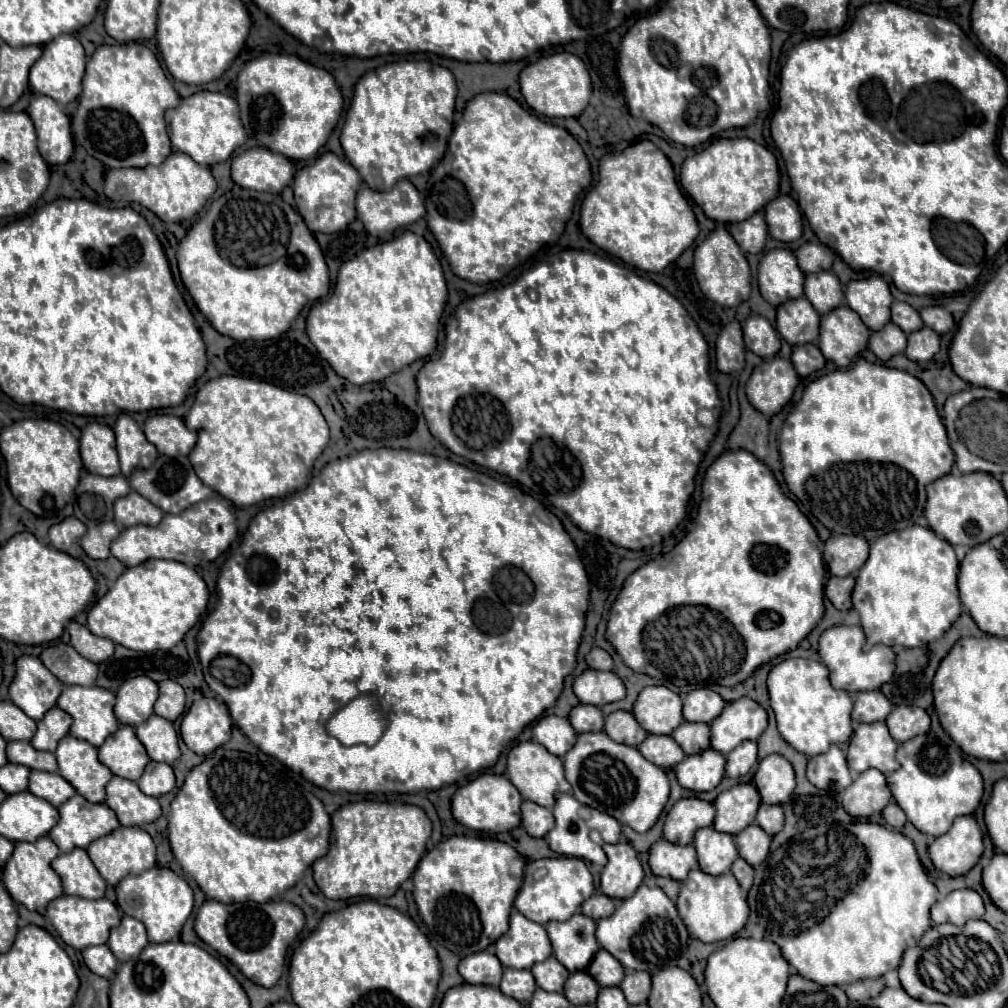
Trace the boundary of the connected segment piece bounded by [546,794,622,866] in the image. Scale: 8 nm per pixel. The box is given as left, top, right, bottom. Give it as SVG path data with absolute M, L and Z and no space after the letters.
M562 794L556 796L556 806L554 806L554 818L556 818L556 826L548 832L548 844L554 852L564 854L564 856L574 856L574 858L582 858L582 860L590 860L592 864L604 866L606 864L606 854L602 850L602 846L594 844L590 840L590 832L596 830L600 834L600 838L604 842L616 844L622 836L622 826L618 824L618 820L614 820L612 816L606 816L604 812L598 812L586 804L578 804L578 800L574 800L572 794Z

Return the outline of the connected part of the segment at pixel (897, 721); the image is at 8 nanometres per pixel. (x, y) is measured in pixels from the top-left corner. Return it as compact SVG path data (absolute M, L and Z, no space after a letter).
M896 706L886 718L886 724L896 742L906 742L930 730L930 716L918 706Z

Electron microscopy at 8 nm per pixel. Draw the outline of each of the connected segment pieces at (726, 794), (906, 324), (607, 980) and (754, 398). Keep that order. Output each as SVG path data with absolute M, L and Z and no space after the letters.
M742 782L720 792L718 798L714 800L714 806L716 806L714 828L718 832L738 834L740 830L754 822L754 816L760 806L760 796L752 784Z
M894 302L892 304L892 322L896 326L900 326L906 334L910 334L910 332L914 332L914 330L924 326L920 314L906 302Z
M598 950L592 964L588 966L588 972L600 986L618 986L626 974L622 964L618 964L618 960L614 960L614 956L610 956L606 950Z
M786 358L764 360L748 378L746 394L750 404L762 414L776 414L792 398L798 386L798 374Z

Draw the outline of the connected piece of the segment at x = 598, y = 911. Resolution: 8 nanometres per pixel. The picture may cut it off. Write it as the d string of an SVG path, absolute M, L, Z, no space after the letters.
M594 894L590 896L584 904L582 904L582 914L590 916L592 920L600 920L606 918L614 912L614 902L612 898L608 898L606 894Z

